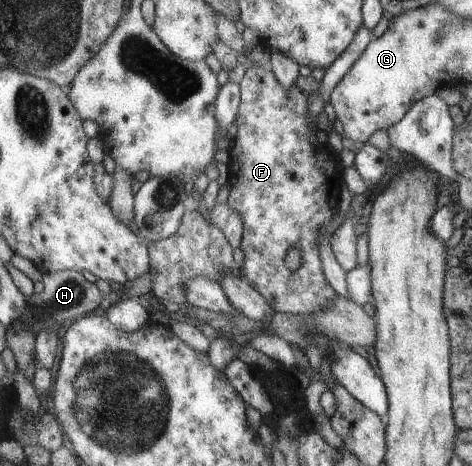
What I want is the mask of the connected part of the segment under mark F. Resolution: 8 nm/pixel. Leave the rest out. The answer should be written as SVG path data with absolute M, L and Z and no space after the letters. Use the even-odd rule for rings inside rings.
M256 65L245 70L238 86L241 100L233 120L237 132L224 159L229 168L227 204L243 220L243 237L238 245L244 259L241 278L265 298L274 312L317 314L327 308L336 294L324 278L317 238L321 226L331 220L335 206L339 206L340 190L344 188L340 154L323 144L317 131L313 132L309 126L308 95L304 91L295 85L285 90L271 71ZM291 247L297 248L301 255L301 264L295 270L288 270L283 264L283 257Z

